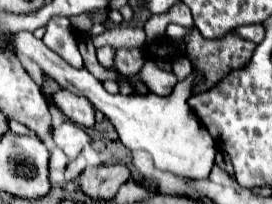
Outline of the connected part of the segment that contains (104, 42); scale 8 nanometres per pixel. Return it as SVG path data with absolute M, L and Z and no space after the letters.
M114 26L106 34L92 38L94 48L112 46L112 48L136 48L144 44L144 30L132 26Z

